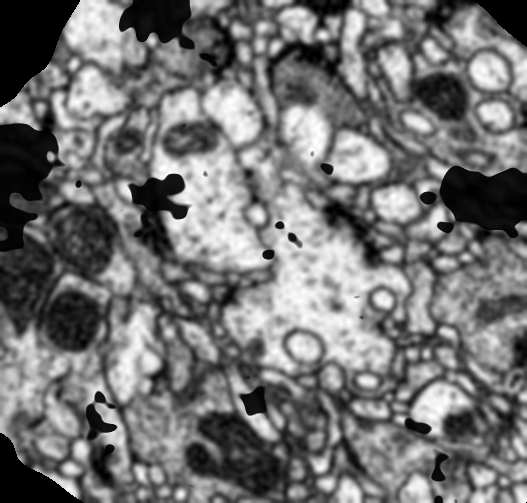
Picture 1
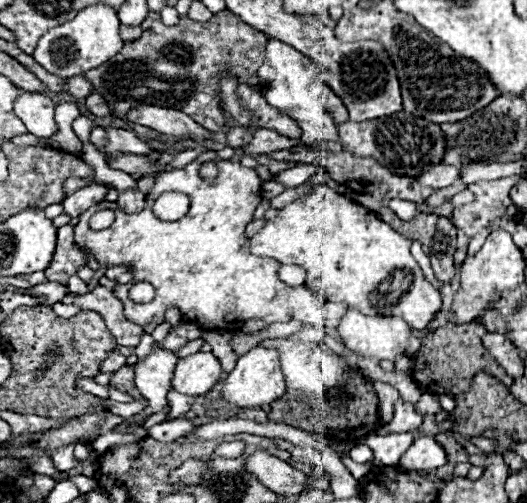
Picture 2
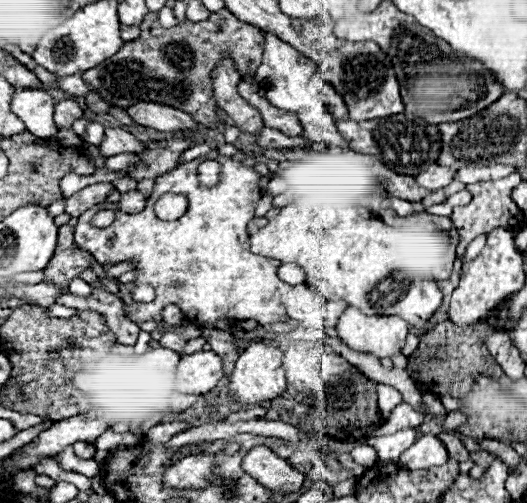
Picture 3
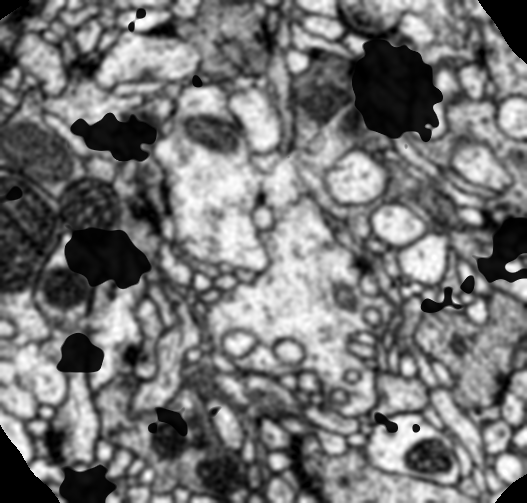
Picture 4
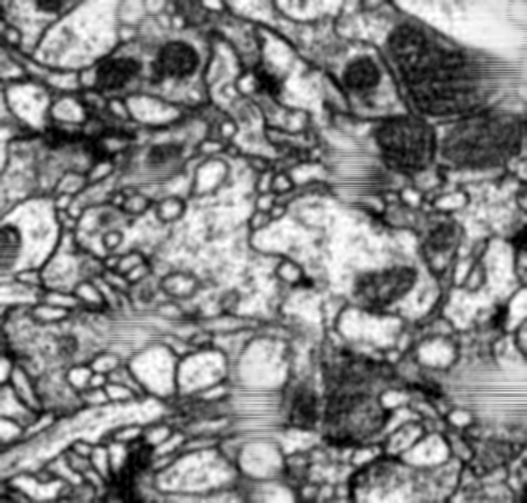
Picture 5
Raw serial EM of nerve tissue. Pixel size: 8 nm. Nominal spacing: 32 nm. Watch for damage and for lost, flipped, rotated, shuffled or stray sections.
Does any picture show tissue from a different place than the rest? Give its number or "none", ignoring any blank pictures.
none

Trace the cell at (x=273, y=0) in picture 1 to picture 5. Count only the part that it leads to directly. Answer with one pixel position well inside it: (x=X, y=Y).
(x=434, y=450)

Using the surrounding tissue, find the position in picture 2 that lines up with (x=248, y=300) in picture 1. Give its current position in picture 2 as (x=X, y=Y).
(x=244, y=205)

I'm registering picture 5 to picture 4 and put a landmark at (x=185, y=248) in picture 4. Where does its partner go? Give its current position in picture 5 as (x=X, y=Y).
(x=316, y=193)

